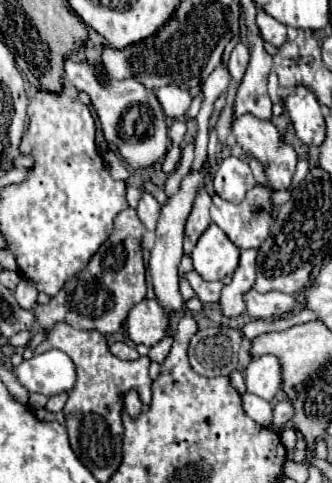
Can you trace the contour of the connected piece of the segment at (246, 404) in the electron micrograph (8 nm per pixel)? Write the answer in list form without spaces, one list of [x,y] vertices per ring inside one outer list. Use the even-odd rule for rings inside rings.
[[[249,392],[241,394],[241,400],[243,400],[243,408],[245,408],[247,416],[251,416],[261,426],[269,426],[271,424],[273,410],[271,410],[269,402],[265,402],[263,398],[257,398],[257,396],[249,394]]]

